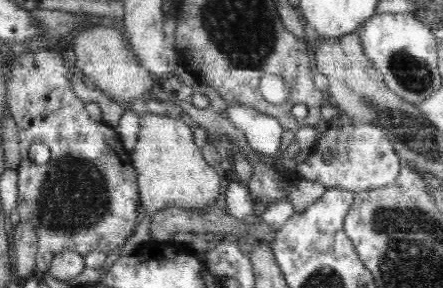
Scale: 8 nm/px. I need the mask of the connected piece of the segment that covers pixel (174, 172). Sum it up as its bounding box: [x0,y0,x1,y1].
[130,114,221,216]

